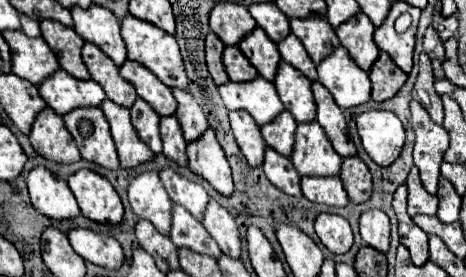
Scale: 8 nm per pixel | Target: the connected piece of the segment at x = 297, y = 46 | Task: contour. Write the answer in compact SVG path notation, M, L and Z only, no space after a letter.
M294 34L286 36L284 40L280 40L278 42L278 50L280 50L282 60L286 60L294 68L298 68L306 78L316 80L316 64L312 62L312 58L308 56L306 48L302 46L302 42Z

